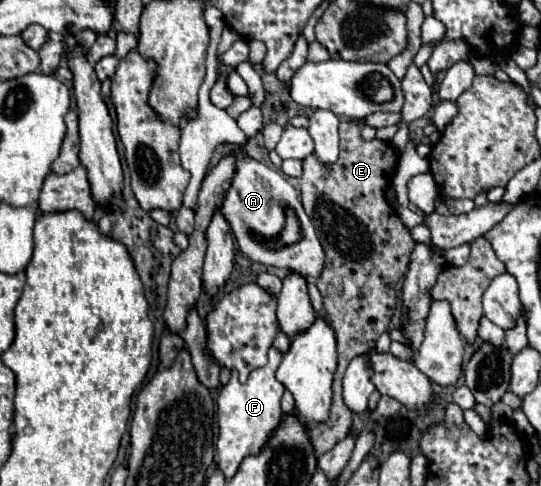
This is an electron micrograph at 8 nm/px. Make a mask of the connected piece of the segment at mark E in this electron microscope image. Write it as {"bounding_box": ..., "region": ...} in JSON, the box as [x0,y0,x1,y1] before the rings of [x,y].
{"bounding_box":[301,121,415,457],"region":[[[341,121],[341,155],[337,163],[325,171],[309,155],[303,159],[301,199],[305,213],[317,231],[317,237],[325,249],[325,269],[317,279],[317,287],[323,295],[323,305],[331,327],[337,335],[339,367],[333,381],[333,405],[331,417],[309,429],[309,441],[315,449],[315,457],[321,457],[335,443],[343,441],[351,427],[351,411],[341,399],[341,379],[349,361],[371,349],[381,333],[387,331],[391,315],[397,305],[397,281],[405,275],[409,255],[415,241],[409,229],[397,217],[397,211],[387,203],[385,189],[391,185],[397,171],[397,155],[389,143],[363,141],[363,125],[357,121]]]}

